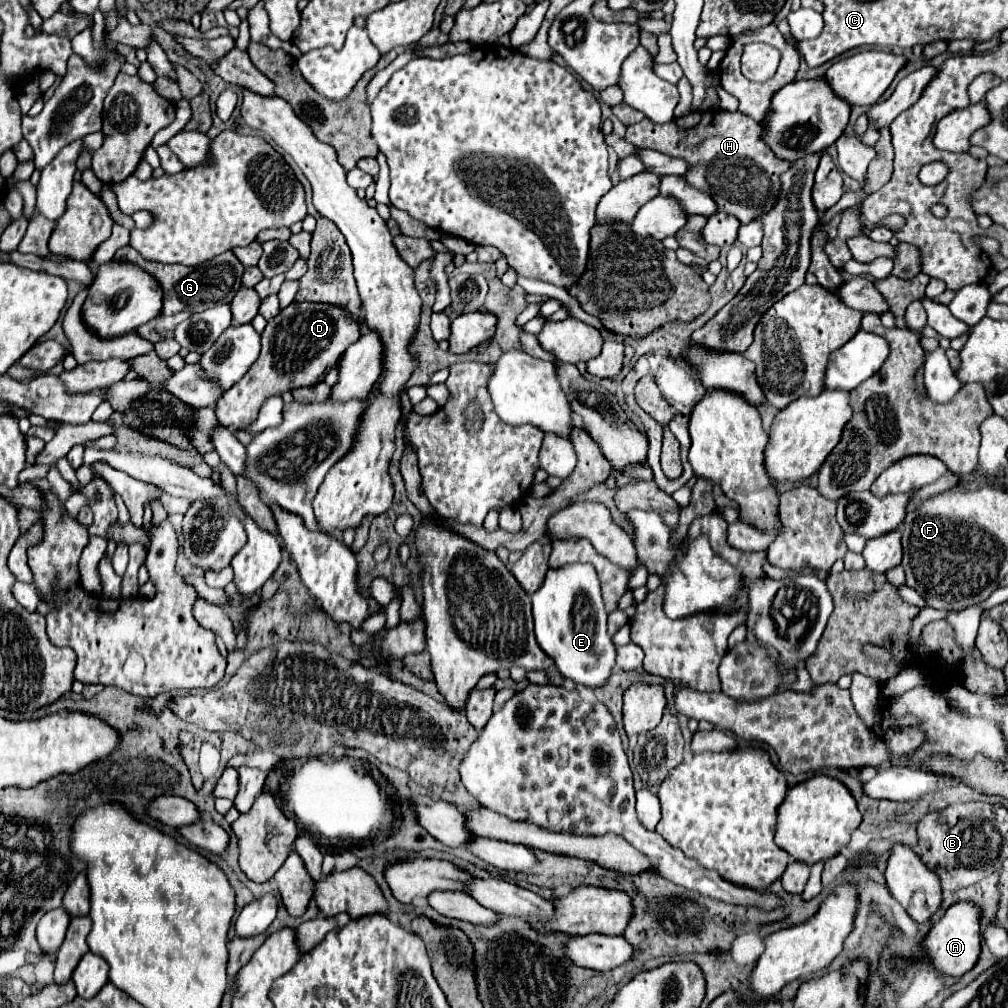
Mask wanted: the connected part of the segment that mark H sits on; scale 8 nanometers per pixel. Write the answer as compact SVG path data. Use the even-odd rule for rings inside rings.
M694 111L664 125L654 125L650 119L644 119L630 125L624 139L634 147L656 149L664 155L686 159L690 171L684 179L696 189L714 193L718 209L736 215L740 223L750 223L774 207L780 193L780 173L790 165L778 159L764 143L764 129L738 111Z

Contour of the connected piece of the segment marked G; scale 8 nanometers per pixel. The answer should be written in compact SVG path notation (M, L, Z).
M126 245L122 249L116 251L114 259L124 259L130 263L136 263L138 267L142 267L144 271L148 271L150 275L156 277L156 281L162 285L164 289L164 315L174 315L180 311L190 311L190 313L200 313L208 307L220 305L220 303L230 303L234 299L234 295L238 293L238 289L242 287L242 273L244 273L244 265L236 259L236 255L232 251L226 251L222 255L218 255L216 259L198 265L198 267L184 267L184 265L166 265L166 263L152 263L146 261L134 247Z

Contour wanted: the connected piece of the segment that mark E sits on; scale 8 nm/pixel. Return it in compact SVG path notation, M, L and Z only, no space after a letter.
M574 563L562 569L550 569L544 579L544 585L532 595L532 613L534 613L536 641L540 649L552 657L562 677L574 681L576 685L584 685L592 689L604 687L608 683L614 669L616 647L612 643L612 637L606 631L606 611L604 611L602 593L600 593L600 581L592 565Z

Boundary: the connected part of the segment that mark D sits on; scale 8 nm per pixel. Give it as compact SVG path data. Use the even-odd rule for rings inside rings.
M292 303L268 321L262 333L262 351L248 373L232 385L216 405L216 417L226 427L244 427L258 415L260 403L272 395L310 387L324 379L326 371L338 365L342 353L360 337L360 317L348 315L330 303Z

